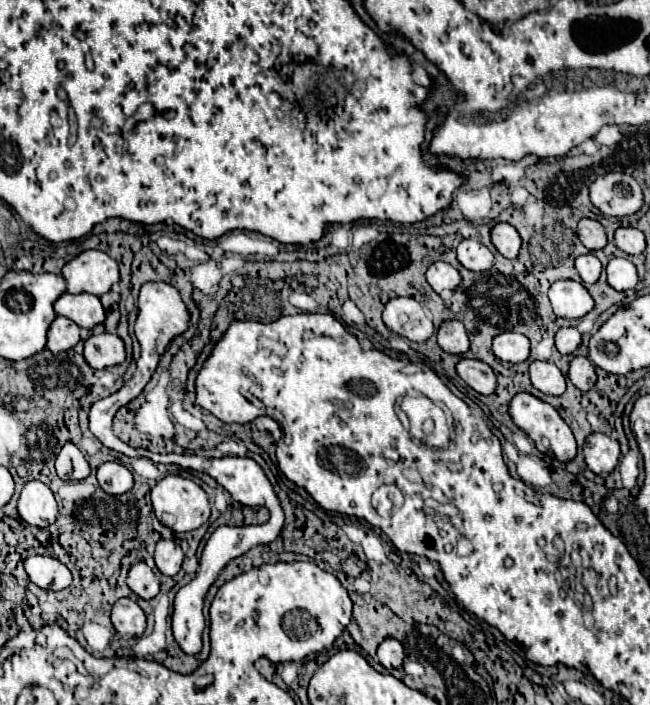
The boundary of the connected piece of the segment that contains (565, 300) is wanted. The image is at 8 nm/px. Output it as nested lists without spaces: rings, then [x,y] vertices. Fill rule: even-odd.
[[[556,280],[548,290],[548,298],[554,314],[562,318],[580,318],[594,308],[588,290],[574,280]]]

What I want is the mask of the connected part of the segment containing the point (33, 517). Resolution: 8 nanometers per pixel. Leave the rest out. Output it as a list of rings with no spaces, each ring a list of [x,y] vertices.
[[[30,480],[22,486],[18,498],[18,512],[20,518],[26,520],[28,524],[38,528],[48,528],[50,524],[56,522],[58,504],[54,500],[52,490],[44,482]]]

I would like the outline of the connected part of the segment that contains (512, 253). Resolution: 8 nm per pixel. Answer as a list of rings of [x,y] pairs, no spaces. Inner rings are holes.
[[[498,222],[492,230],[490,230],[490,240],[494,244],[494,248],[506,256],[506,258],[516,258],[518,250],[520,250],[520,236],[516,232],[514,226],[510,226],[508,222]]]

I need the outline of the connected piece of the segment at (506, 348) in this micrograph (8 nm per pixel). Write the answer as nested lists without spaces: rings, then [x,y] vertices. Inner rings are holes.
[[[502,332],[492,342],[492,352],[506,362],[524,362],[530,354],[530,340],[524,334]]]

